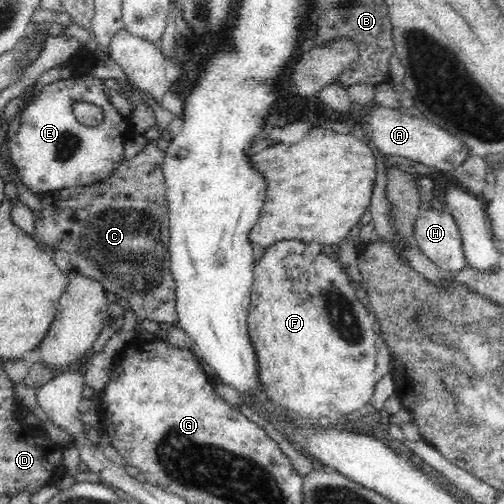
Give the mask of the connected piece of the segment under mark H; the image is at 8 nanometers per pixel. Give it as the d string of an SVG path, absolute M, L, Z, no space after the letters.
M428 208L414 220L414 242L442 272L453 274L466 266L462 241L453 215Z

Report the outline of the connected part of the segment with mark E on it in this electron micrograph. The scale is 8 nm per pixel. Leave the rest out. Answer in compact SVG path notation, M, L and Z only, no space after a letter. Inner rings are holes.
M82 49L69 60L74 74L62 82L48 84L33 95L19 114L19 128L9 137L7 156L24 186L33 193L51 193L62 189L100 184L111 176L123 161L125 142L131 134L129 122L112 107L106 97L103 80L90 74L95 66L94 53ZM72 102L92 102L104 110L104 122L86 127L72 113Z

